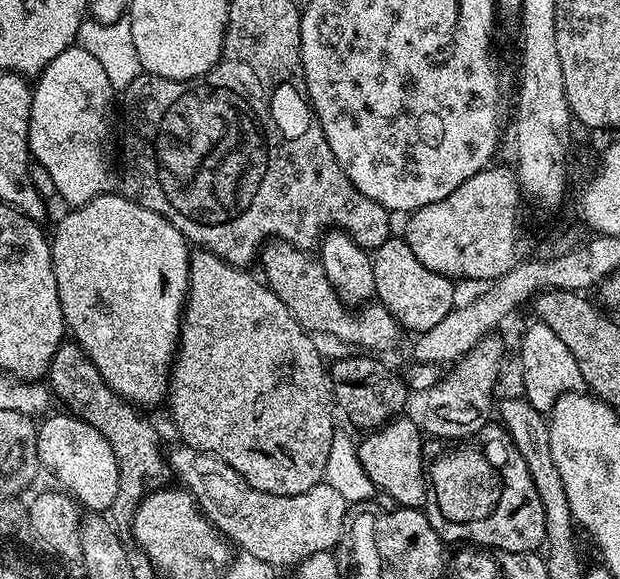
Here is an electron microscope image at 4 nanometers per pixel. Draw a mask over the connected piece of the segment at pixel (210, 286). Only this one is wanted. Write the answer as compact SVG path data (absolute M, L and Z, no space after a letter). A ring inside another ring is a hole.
M196 249L191 256L191 271L189 272L189 284L187 285L187 301L183 308L183 321L179 327L179 344L177 347L177 353L174 363L171 367L171 380L169 383L169 406L171 402L171 418L173 421L173 429L179 433L180 439L186 445L198 450L201 454L212 454L217 456L221 460L225 460L225 464L229 464L229 468L233 468L233 472L237 472L247 481L250 486L257 488L261 492L269 492L273 496L297 496L298 493L308 492L309 488L313 488L314 485L323 482L323 473L325 472L325 463L329 461L329 447L333 445L333 436L337 429L337 423L335 423L335 414L337 418L337 408L334 404L334 394L331 391L330 375L326 370L327 366L324 359L321 358L317 348L315 348L312 335L304 329L300 322L295 318L295 314L292 313L289 307L271 291L270 286L266 281L254 278L253 275L247 274L248 272L244 267L234 266L229 264L225 260L221 260L221 256L217 256L213 252L208 250Z

